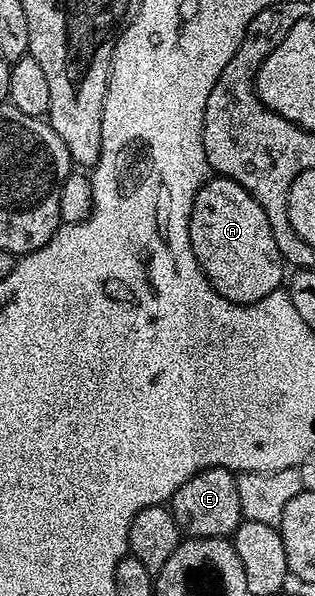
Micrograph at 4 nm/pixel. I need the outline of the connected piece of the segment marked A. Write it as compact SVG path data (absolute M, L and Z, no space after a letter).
M213 176L206 180L193 201L189 217L189 239L201 270L207 280L227 300L240 306L250 306L263 300L263 296L282 289L287 278L287 263L275 244L271 224L267 224L267 212L259 208L255 196L251 196L235 180L224 176Z

